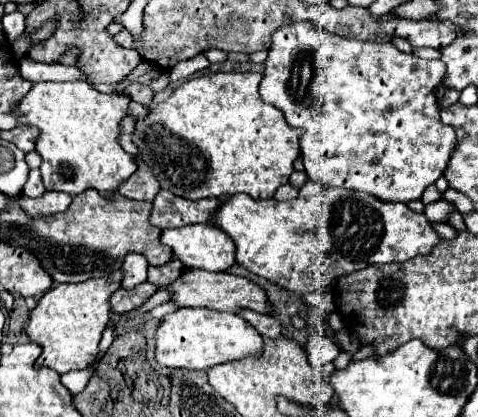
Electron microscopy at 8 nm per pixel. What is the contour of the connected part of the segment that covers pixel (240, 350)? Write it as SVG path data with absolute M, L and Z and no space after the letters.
M181 307L169 313L157 329L157 363L163 367L183 367L205 371L219 363L259 357L263 337L235 313L211 311L205 307Z

